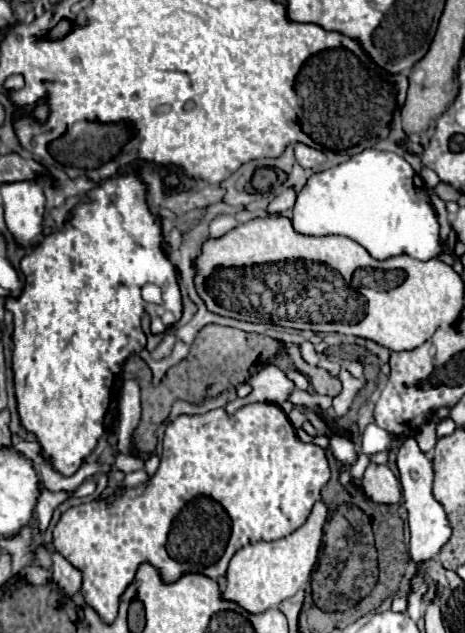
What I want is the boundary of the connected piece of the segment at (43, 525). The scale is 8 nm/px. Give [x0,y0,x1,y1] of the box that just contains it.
[35,486,71,534]

